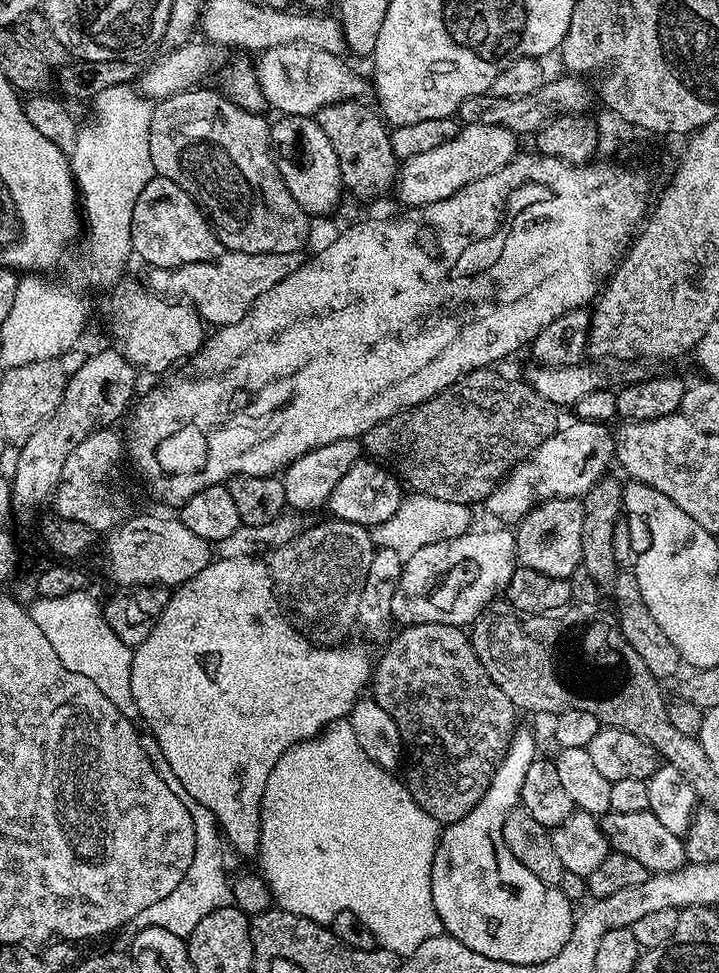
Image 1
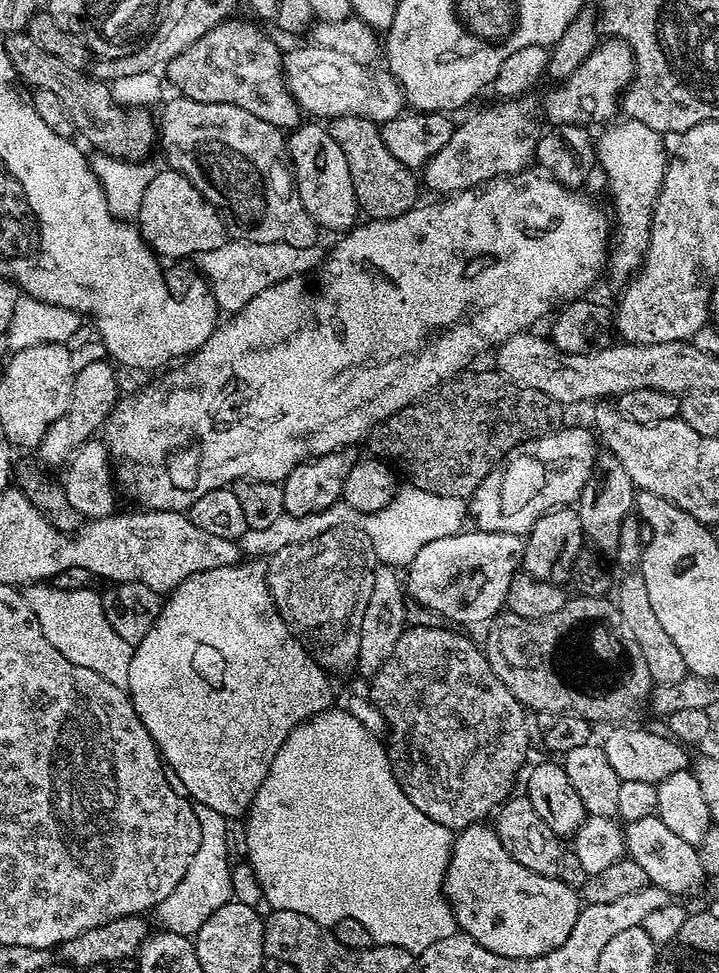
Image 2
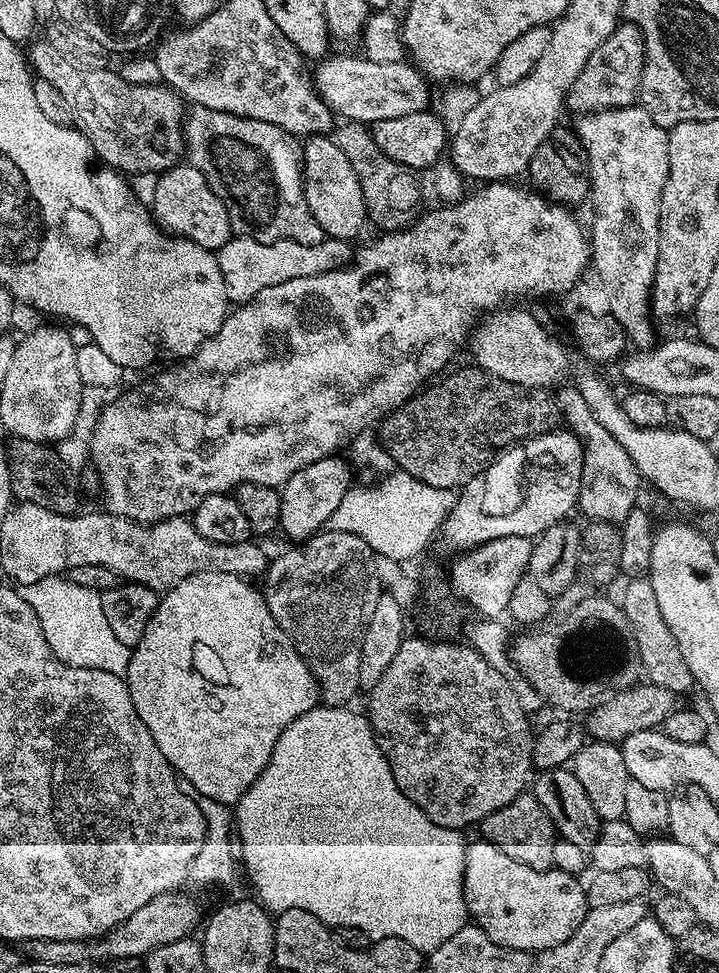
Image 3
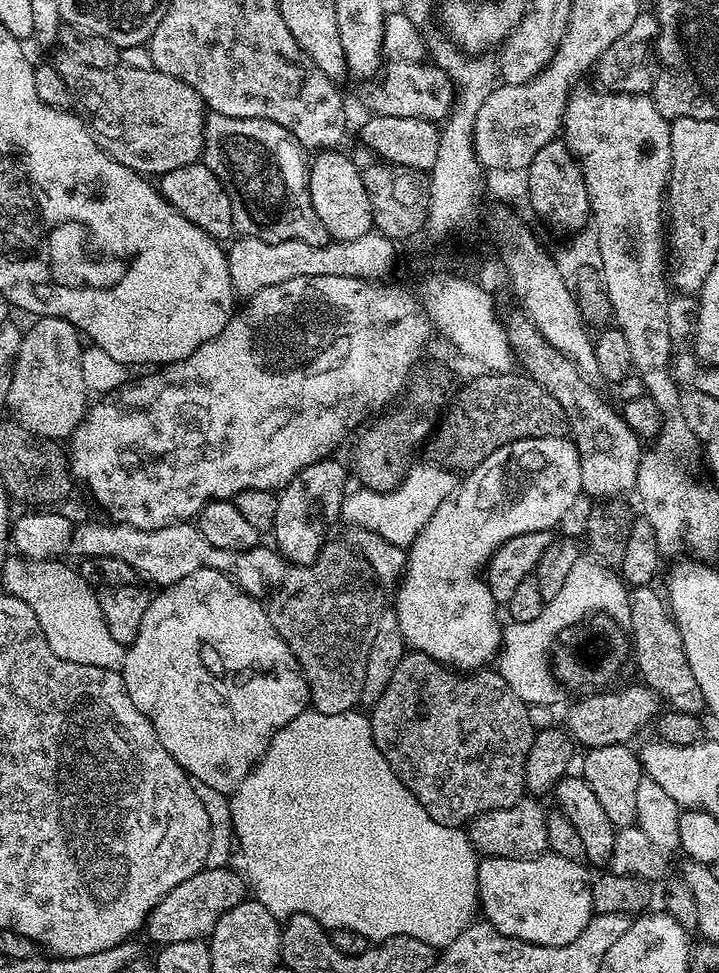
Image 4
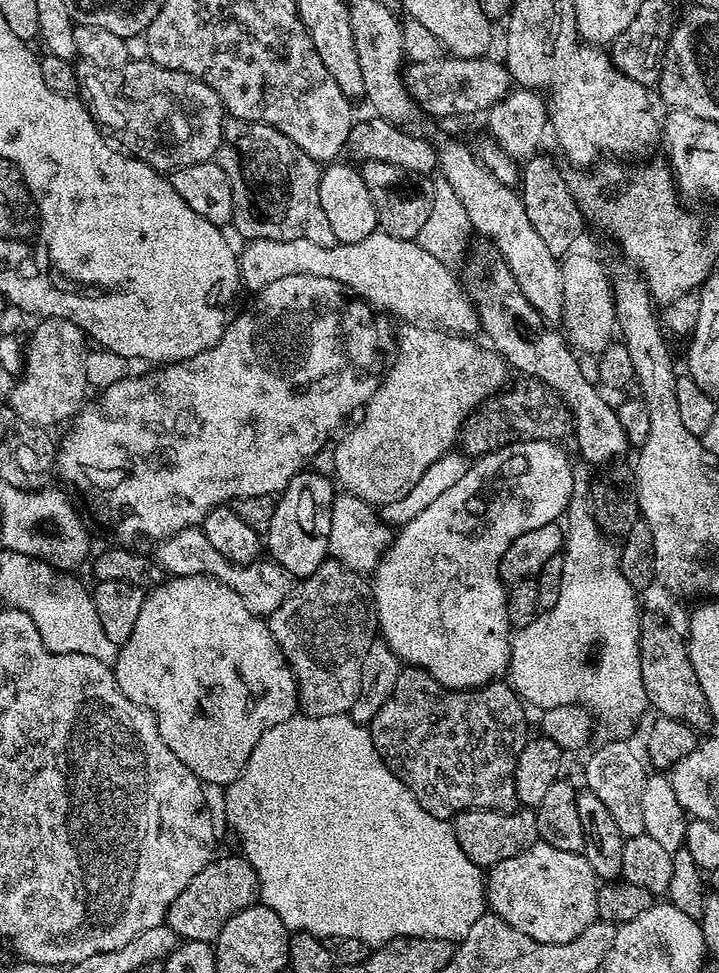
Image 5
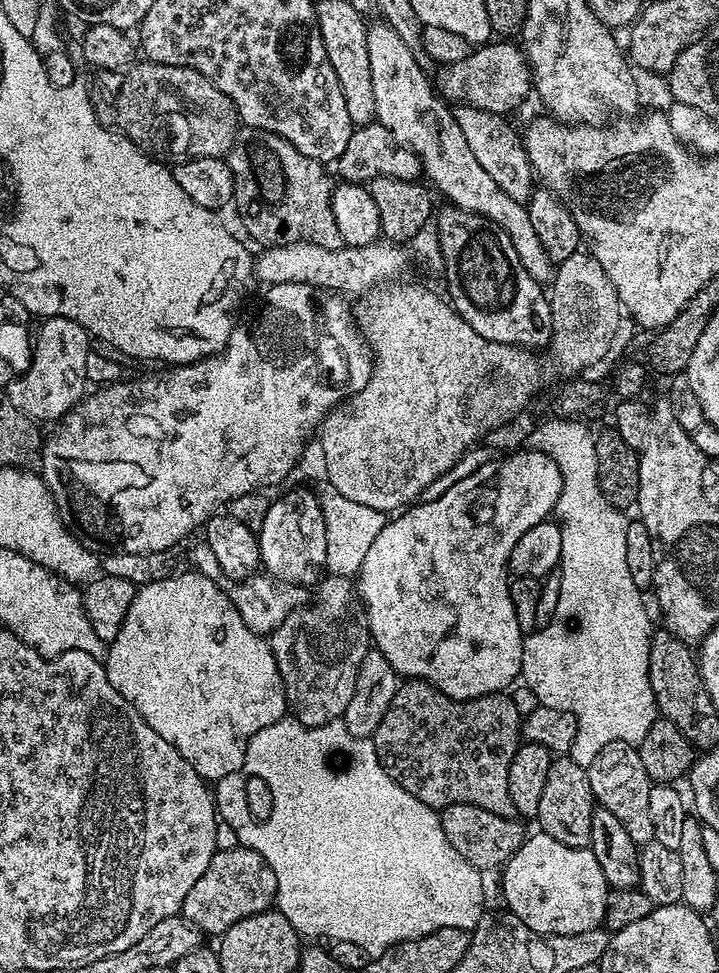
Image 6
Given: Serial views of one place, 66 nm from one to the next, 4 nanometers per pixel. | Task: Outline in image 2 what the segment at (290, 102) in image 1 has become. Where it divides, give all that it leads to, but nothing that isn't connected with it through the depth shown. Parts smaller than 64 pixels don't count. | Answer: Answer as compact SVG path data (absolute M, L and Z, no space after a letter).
M309 46L309 48L296 48L292 53L283 57L284 62L284 81L288 83L290 94L295 98L296 103L300 105L305 113L308 112L309 117L324 118L320 116L328 116L327 118L335 118L337 116L361 116L367 120L383 122L401 115L405 111L406 101L404 91L401 90L400 84L387 70L379 72L376 66L359 64L350 58L346 58L346 54L338 54L338 50L326 50Z

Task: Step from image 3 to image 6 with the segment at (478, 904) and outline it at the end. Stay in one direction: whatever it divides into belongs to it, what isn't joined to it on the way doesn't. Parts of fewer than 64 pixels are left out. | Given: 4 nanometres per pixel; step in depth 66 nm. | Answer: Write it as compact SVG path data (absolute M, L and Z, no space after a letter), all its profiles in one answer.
M536 830L503 864L500 874L500 892L508 903L507 911L522 918L538 936L595 933L596 927L603 925L610 889L591 847L566 846L543 830Z

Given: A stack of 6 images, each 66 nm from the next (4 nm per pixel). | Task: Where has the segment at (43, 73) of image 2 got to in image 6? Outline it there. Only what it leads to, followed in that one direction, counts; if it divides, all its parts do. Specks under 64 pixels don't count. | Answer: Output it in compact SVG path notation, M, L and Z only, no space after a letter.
M143 63L118 72L95 73L99 103L108 107L111 123L153 160L172 166L194 158L227 157L238 131L234 102L198 70Z

